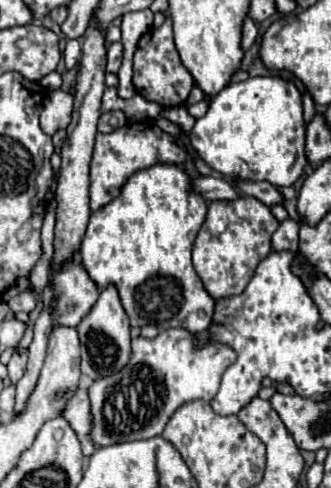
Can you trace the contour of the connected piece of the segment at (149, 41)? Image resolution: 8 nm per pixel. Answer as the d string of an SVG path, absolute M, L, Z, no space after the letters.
M166 17L166 21L160 27L150 27L138 41L138 47L134 51L134 75L132 83L136 91L146 99L158 103L162 109L168 107L180 107L190 91L192 91L192 77L180 63L178 51L174 47L172 39L172 19Z

